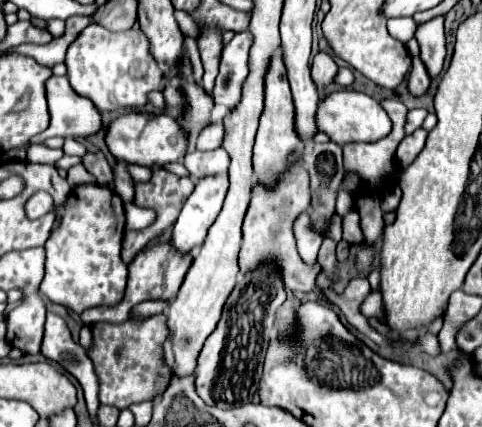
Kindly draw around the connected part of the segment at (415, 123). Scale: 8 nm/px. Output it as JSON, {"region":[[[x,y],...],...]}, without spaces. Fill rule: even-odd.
{"region":[[[412,109],[412,111],[408,111],[406,127],[404,127],[406,135],[414,133],[416,129],[420,129],[420,127],[422,127],[422,123],[424,123],[424,119],[426,119],[426,115],[428,115],[428,111],[426,111],[426,109]]]}

